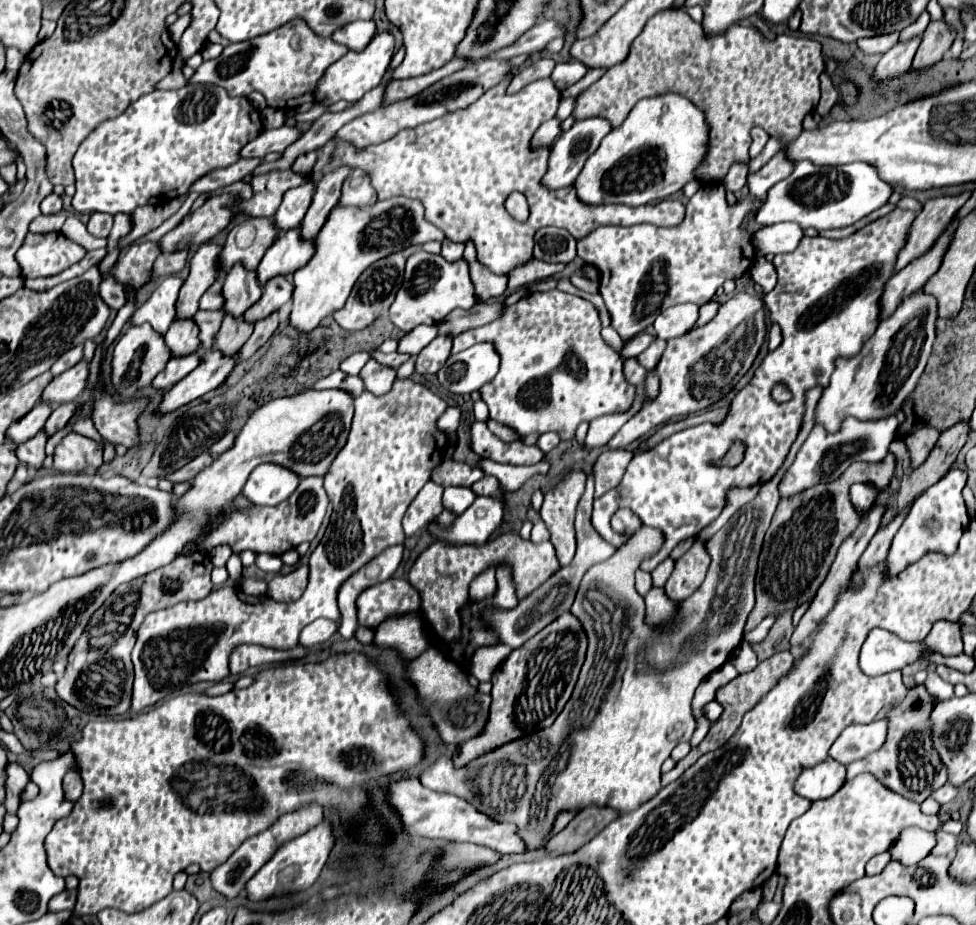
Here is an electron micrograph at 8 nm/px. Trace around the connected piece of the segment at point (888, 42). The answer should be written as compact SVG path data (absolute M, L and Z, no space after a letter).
M890 33L890 35L878 35L872 39L858 39L858 47L866 53L866 55L884 55L884 51L888 51L890 47L894 47L898 43L898 33Z

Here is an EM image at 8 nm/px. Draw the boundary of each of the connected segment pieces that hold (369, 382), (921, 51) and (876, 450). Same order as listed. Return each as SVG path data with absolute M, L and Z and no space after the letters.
M370 359L364 365L364 369L360 371L360 377L364 379L364 385L368 391L372 391L374 395L382 395L382 393L390 391L392 383L396 379L396 369L376 363L376 359Z
M932 21L922 35L922 43L916 51L912 69L918 71L918 69L928 69L936 65L942 59L942 55L950 49L954 39L956 39L956 33L944 21Z
M844 419L838 433L828 433L824 427L814 427L804 445L800 447L794 463L788 467L784 479L780 481L780 497L792 497L816 483L828 483L840 477L850 463L854 461L882 461L888 455L888 447L896 437L898 419L878 419L878 421L858 421L858 419Z

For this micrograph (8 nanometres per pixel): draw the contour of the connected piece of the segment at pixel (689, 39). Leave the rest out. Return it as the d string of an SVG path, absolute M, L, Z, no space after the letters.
M666 9L652 17L644 31L634 39L630 47L630 55L624 63L608 69L596 83L584 89L574 103L572 117L574 121L602 117L608 119L612 129L620 127L632 107L646 97L658 97L664 93L678 93L688 97L706 117L710 125L708 135L708 151L700 167L696 169L696 179L702 183L720 183L728 175L728 169L734 163L748 163L748 149L752 145L750 131L752 127L762 127L768 135L776 135L780 145L788 139L796 139L802 129L802 119L816 109L820 101L820 75L824 71L822 45L808 37L794 35L778 35L774 41L762 37L756 29L734 25L720 37L704 37L702 25L696 23L684 9Z

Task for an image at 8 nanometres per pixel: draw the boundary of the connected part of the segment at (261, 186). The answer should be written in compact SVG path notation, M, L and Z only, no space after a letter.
M290 169L258 175L252 179L254 197L250 201L242 201L238 213L242 211L242 213L248 213L250 217L272 217L282 203L282 195L304 181L306 179L302 175Z

